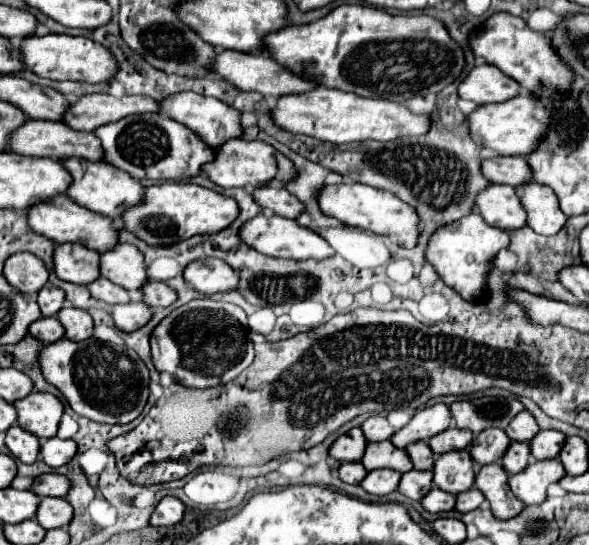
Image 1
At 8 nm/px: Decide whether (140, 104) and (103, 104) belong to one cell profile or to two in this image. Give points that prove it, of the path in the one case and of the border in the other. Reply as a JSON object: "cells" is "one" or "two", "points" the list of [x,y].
{"cells":"one","points":[[121,109]]}

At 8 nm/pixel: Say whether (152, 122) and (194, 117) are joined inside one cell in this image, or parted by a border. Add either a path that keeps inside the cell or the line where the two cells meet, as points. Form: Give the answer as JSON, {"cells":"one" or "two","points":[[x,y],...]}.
{"cells":"two","points":[[162,112],[171,117],[171,119],[189,126],[193,133],[196,133],[203,141],[206,141],[216,150]]}

